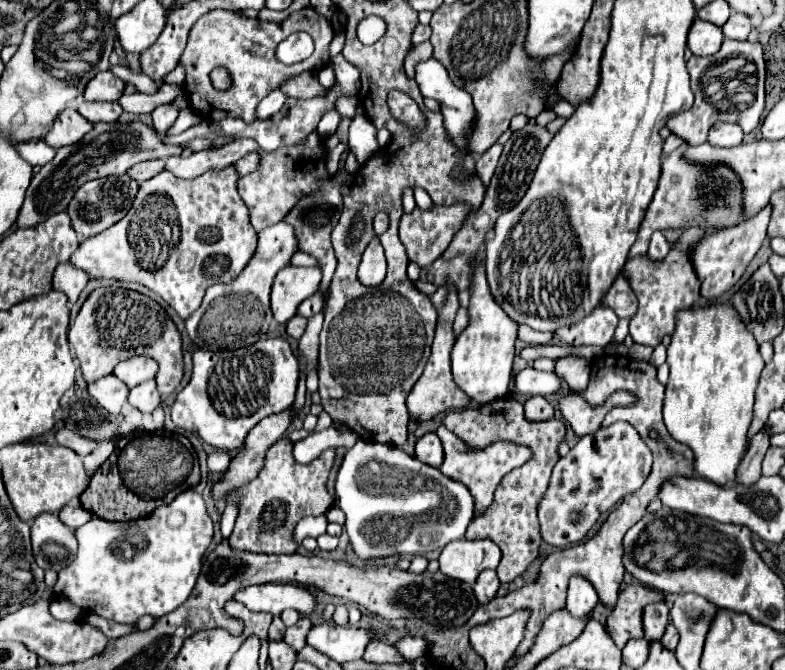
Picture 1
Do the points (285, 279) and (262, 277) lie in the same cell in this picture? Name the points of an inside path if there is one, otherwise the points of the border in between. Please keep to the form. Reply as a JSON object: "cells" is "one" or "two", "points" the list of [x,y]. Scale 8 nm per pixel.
{"cells":"two","points":[[274,322],[271,309],[273,281],[280,270],[291,266]]}

